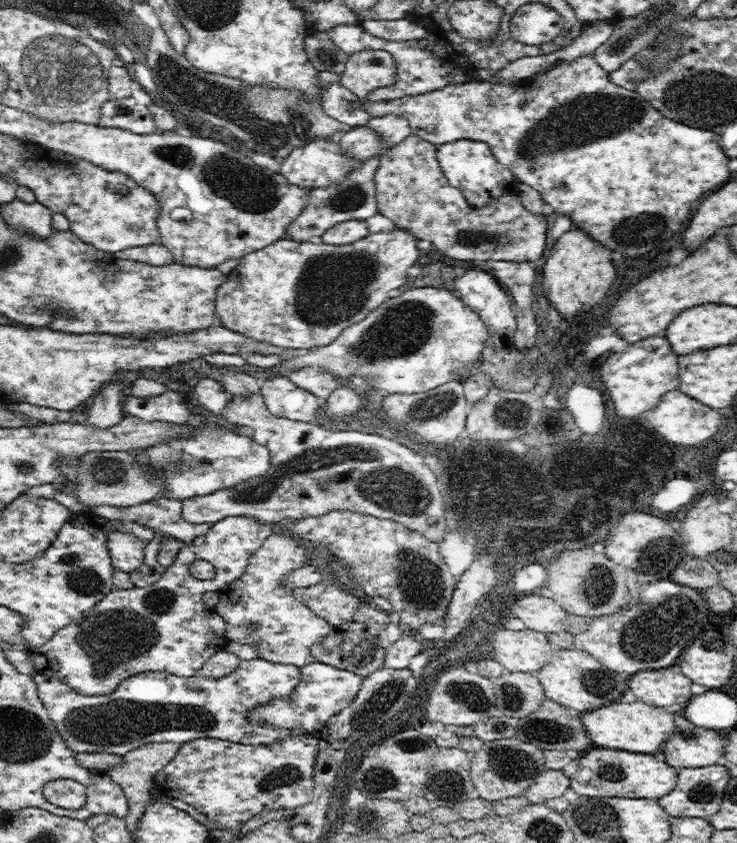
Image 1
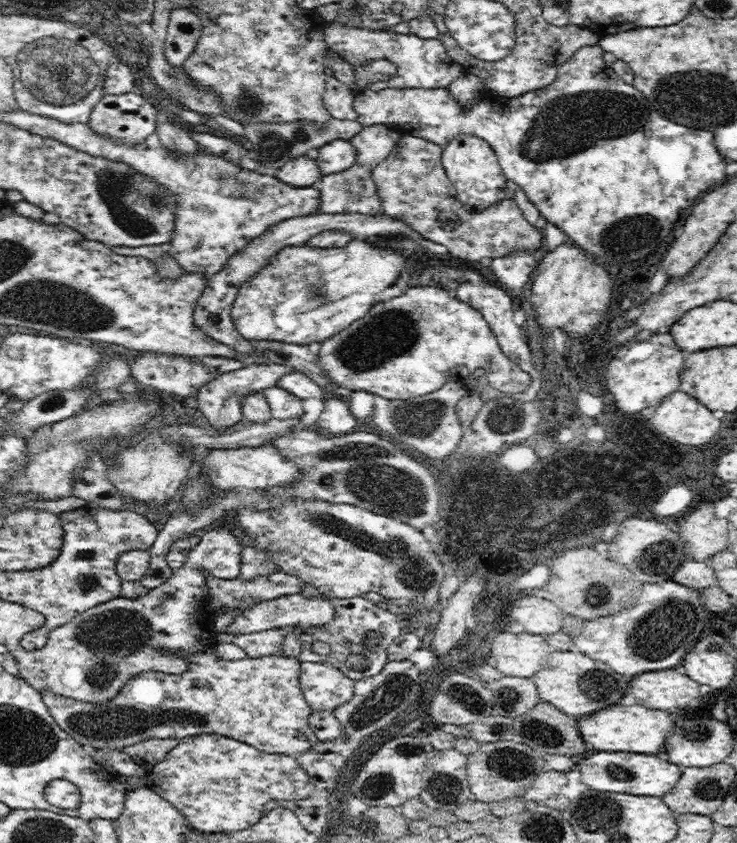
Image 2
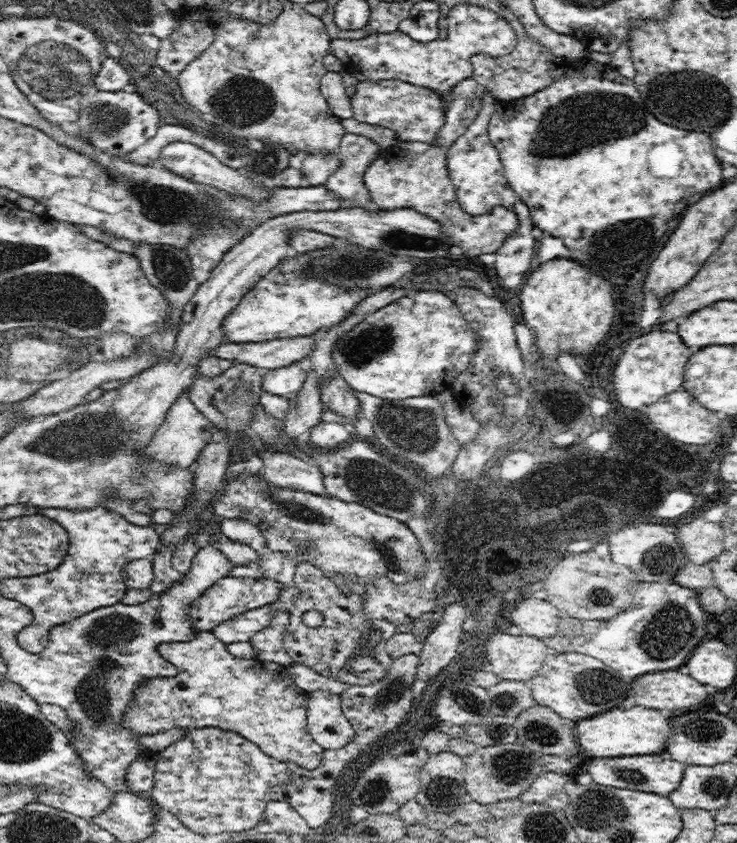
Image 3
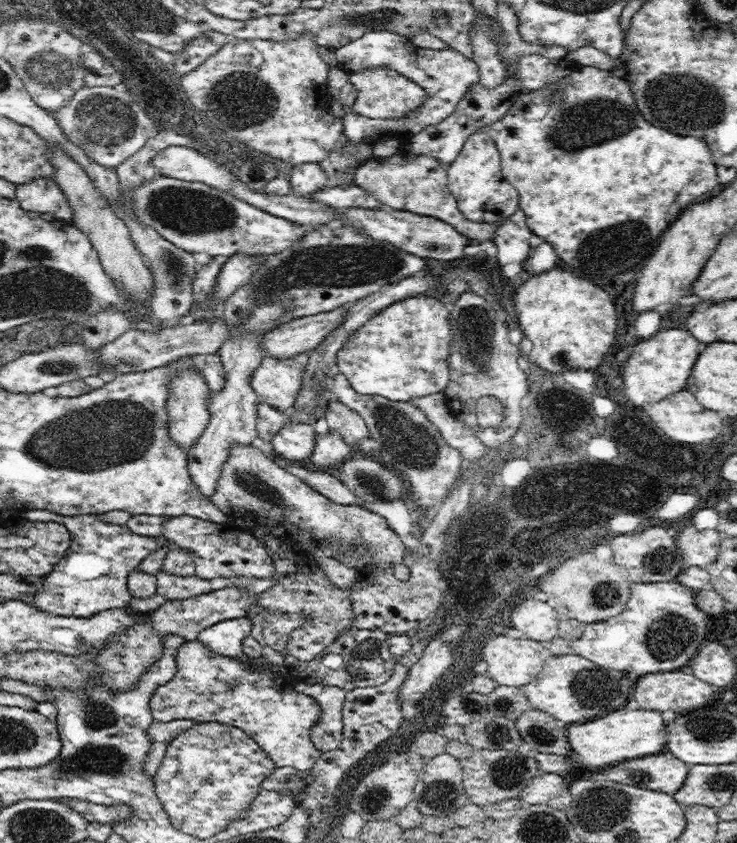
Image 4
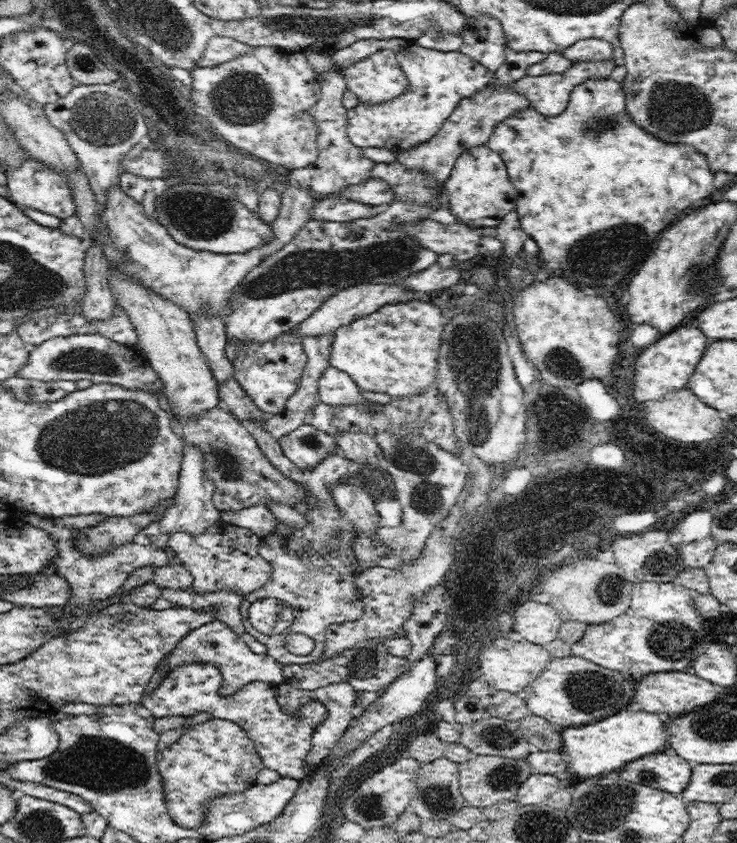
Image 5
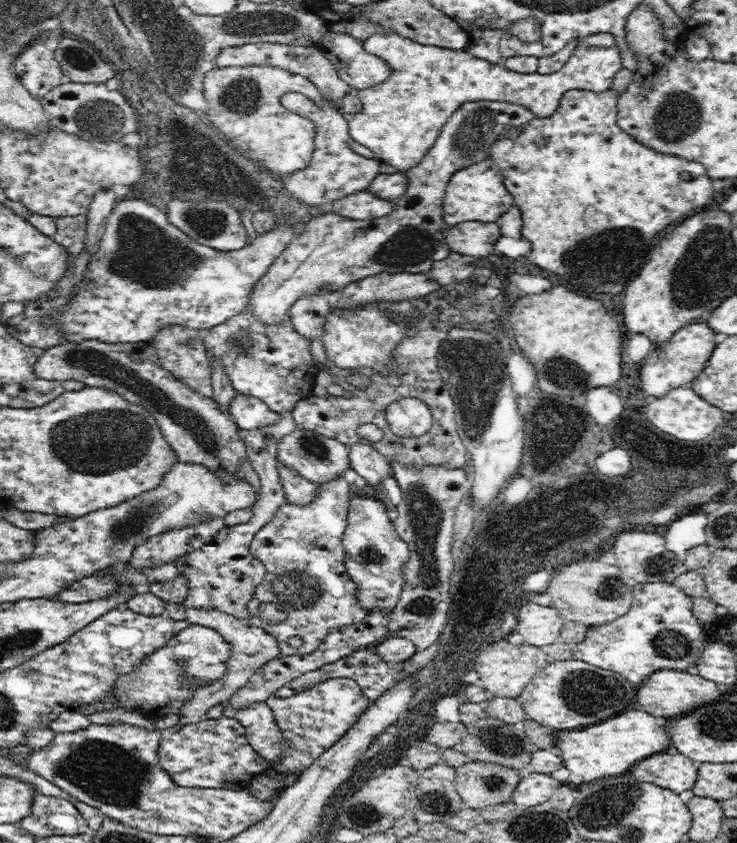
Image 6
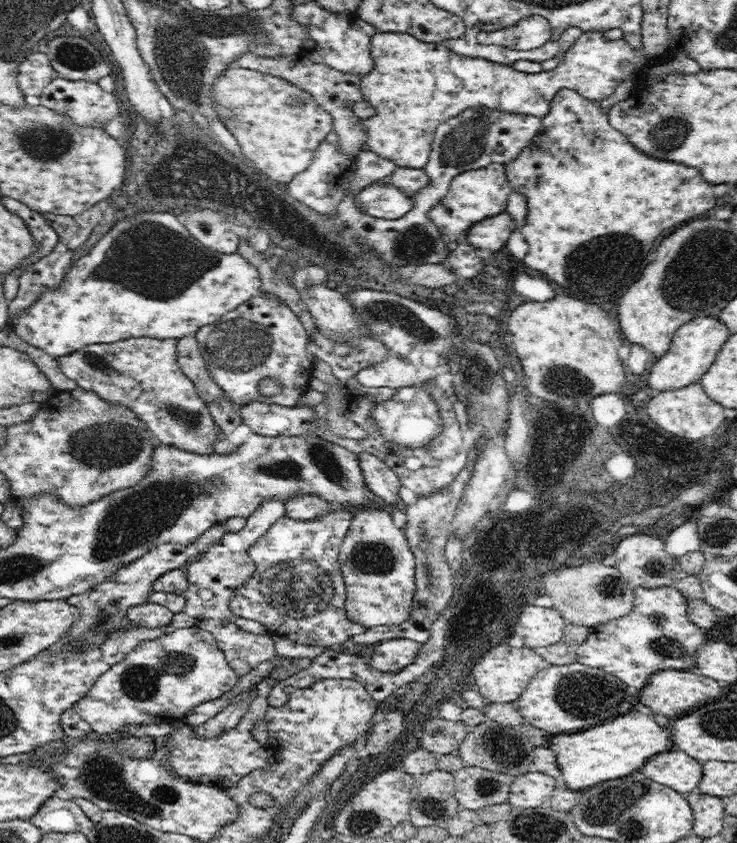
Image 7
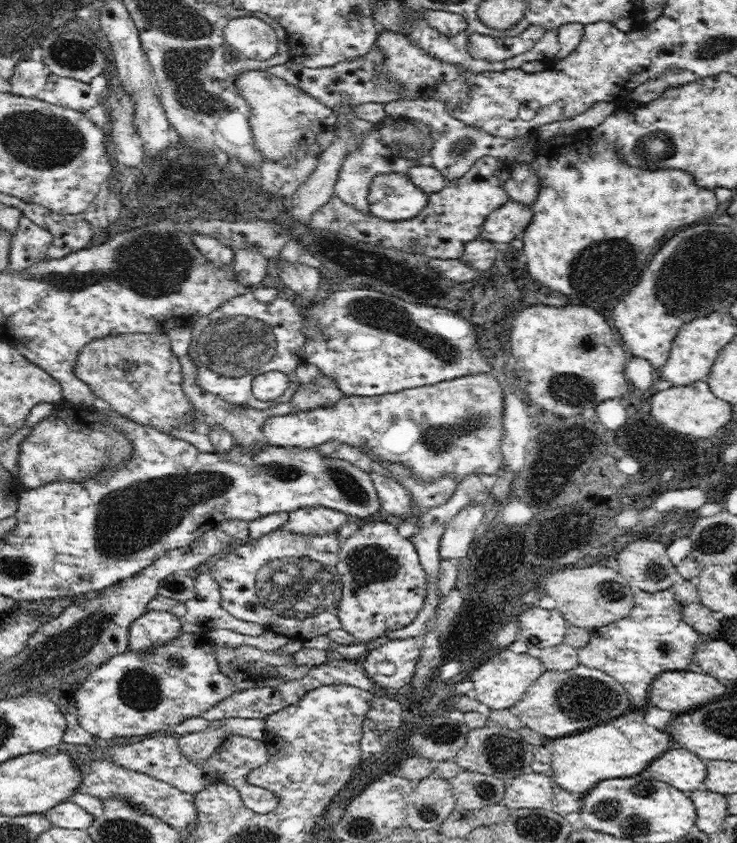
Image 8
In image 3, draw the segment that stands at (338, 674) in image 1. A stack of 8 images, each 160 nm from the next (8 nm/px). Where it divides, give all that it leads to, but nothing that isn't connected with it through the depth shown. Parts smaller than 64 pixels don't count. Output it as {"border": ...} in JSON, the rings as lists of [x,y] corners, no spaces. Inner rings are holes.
{"border":[[[291,662],[288,665],[288,674],[297,686],[303,688],[307,693],[321,690],[322,692],[334,692],[339,695],[349,688],[344,681],[322,676],[312,668],[300,663]]]}

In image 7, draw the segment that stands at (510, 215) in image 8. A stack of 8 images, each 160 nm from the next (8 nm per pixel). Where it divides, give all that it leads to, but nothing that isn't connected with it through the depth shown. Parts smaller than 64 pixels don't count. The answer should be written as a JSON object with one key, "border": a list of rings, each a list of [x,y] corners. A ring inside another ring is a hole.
{"border":[[[504,210],[496,216],[488,217],[467,230],[465,242],[487,253],[500,250],[516,228],[516,222]]]}

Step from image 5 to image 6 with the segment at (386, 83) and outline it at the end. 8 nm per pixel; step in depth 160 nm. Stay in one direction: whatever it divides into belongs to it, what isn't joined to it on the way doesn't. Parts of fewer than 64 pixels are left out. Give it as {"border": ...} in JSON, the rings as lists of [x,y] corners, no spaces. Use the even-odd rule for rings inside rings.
{"border":[[[328,29],[320,48],[338,74],[357,92],[388,80],[392,69],[380,57],[365,51],[363,41],[350,33]]]}

